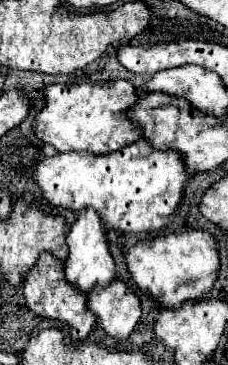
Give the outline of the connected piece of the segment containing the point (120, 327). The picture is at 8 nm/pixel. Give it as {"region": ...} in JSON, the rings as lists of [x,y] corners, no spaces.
{"region":[[[115,278],[107,286],[89,292],[89,308],[97,314],[97,324],[113,338],[125,340],[141,318],[141,300],[131,286]]]}

